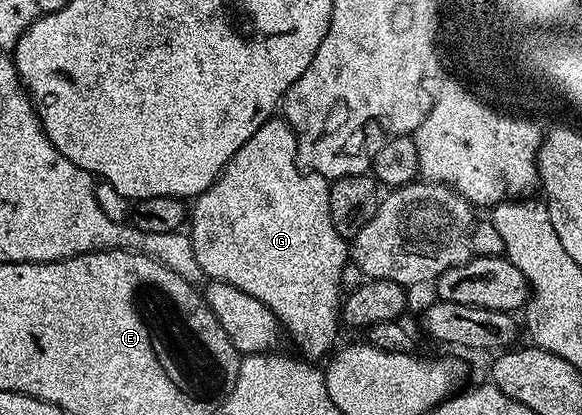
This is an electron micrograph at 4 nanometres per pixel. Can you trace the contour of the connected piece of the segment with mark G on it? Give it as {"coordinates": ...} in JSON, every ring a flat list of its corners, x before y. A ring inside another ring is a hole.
{"coordinates":[[273,116,268,119,266,124,262,124,262,128,258,128,258,132,254,132,254,136,250,136,250,140,246,140,246,144,242,144,242,148,238,148,238,152,234,152,234,156,228,161,216,183,195,199,190,210,190,226,192,222,190,237,194,244,194,256,198,256,201,271,209,279,229,282,242,288,242,292,250,292,250,296,262,300,262,304,266,304,266,308,270,308,270,312,274,312,274,316,286,331,287,337,289,334,308,354,326,353,325,355,327,355,337,345,337,343,335,344,336,333,342,330,342,287,340,281,342,280,342,268,349,265,350,262,350,246,334,228,334,220,330,220,329,185,329,179,323,178,320,174,305,172,302,169,296,157,296,134,292,131,292,126,289,122,284,121,283,117]]}

